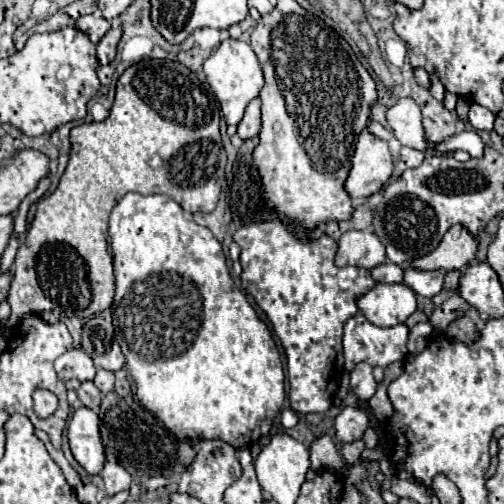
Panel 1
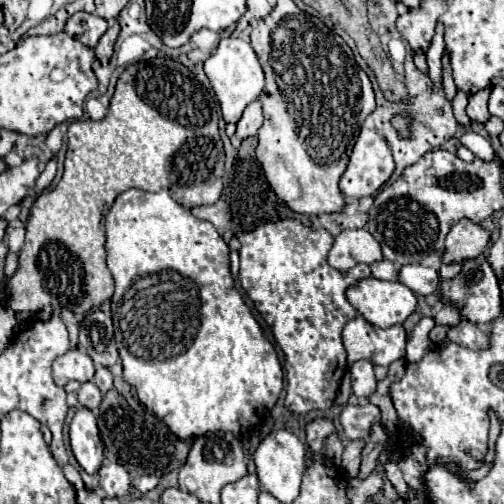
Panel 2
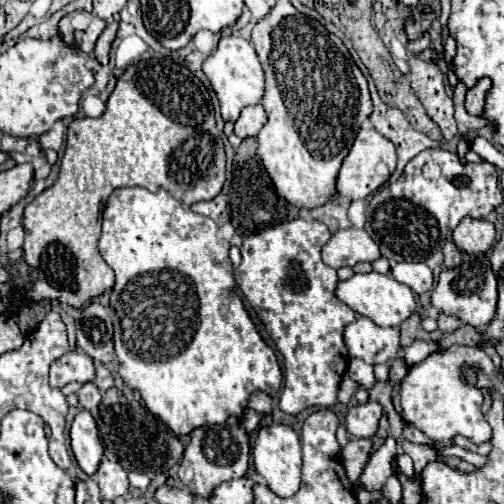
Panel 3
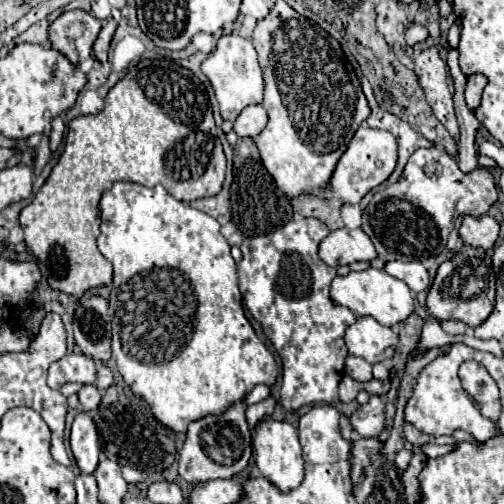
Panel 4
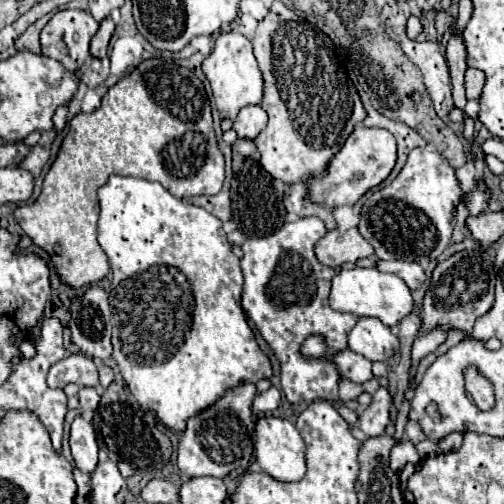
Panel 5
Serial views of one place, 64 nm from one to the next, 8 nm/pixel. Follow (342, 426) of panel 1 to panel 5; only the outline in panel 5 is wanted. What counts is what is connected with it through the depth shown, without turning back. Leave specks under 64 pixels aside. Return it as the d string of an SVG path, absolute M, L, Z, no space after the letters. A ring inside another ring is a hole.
M380 386L372 398L374 402L360 414L360 430L368 438L380 436L386 430L386 426L390 424L390 408L392 408L392 394L388 388Z

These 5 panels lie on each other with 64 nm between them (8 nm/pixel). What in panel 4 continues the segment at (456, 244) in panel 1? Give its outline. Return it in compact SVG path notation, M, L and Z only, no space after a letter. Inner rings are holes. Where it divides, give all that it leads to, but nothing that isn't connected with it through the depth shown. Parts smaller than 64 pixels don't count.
M464 216L464 222L460 226L460 236L464 244L474 248L492 248L500 234L500 222L494 216Z

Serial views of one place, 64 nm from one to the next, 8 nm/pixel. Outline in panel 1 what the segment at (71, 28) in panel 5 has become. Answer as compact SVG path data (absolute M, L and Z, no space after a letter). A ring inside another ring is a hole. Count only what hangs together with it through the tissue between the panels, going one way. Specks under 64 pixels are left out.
M84 14L80 18L76 18L76 24L74 24L80 32L84 32L94 44L110 30L110 22L102 16L94 16L94 14Z

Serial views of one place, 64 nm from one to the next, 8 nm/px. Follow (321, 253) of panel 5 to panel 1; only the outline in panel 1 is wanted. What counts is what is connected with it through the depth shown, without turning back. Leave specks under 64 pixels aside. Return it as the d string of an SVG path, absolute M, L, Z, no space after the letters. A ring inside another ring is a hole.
M372 230L344 232L338 240L338 250L334 256L334 264L338 268L344 268L344 266L374 268L378 264L384 264L386 260L388 258L386 258L384 246Z

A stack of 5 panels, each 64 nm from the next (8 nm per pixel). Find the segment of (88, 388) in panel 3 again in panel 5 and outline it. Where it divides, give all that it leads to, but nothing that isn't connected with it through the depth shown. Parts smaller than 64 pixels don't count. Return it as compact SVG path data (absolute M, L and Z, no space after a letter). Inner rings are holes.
M82 388L78 396L80 396L82 410L96 410L96 406L100 402L100 394L96 388Z

